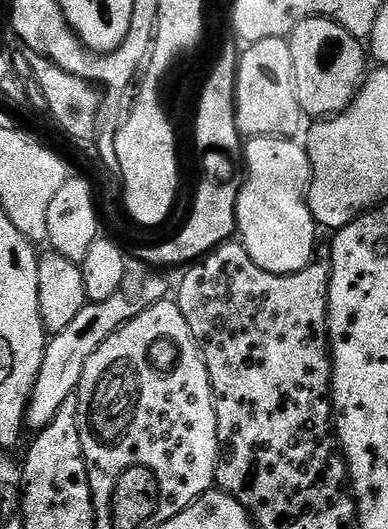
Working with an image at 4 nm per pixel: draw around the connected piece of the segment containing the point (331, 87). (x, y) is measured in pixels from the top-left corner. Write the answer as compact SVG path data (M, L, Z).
M323 16L305 18L291 31L289 37L293 54L293 74L297 102L311 118L330 118L339 115L355 98L368 75L369 56L360 37L349 34L337 22Z

